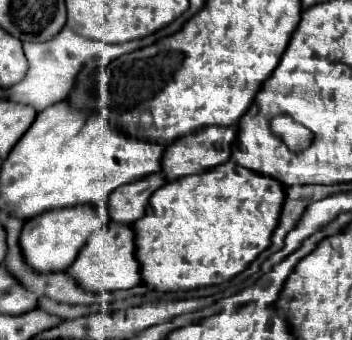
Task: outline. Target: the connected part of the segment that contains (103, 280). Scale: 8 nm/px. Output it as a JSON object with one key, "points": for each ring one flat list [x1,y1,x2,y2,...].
{"points":[[109,223,101,231,91,233,89,241,81,247,77,259,65,273,71,279,77,279,85,291,93,293,107,293,117,289,131,289,141,283,139,277,139,263,135,259,135,243,133,243,133,229,121,223]]}

